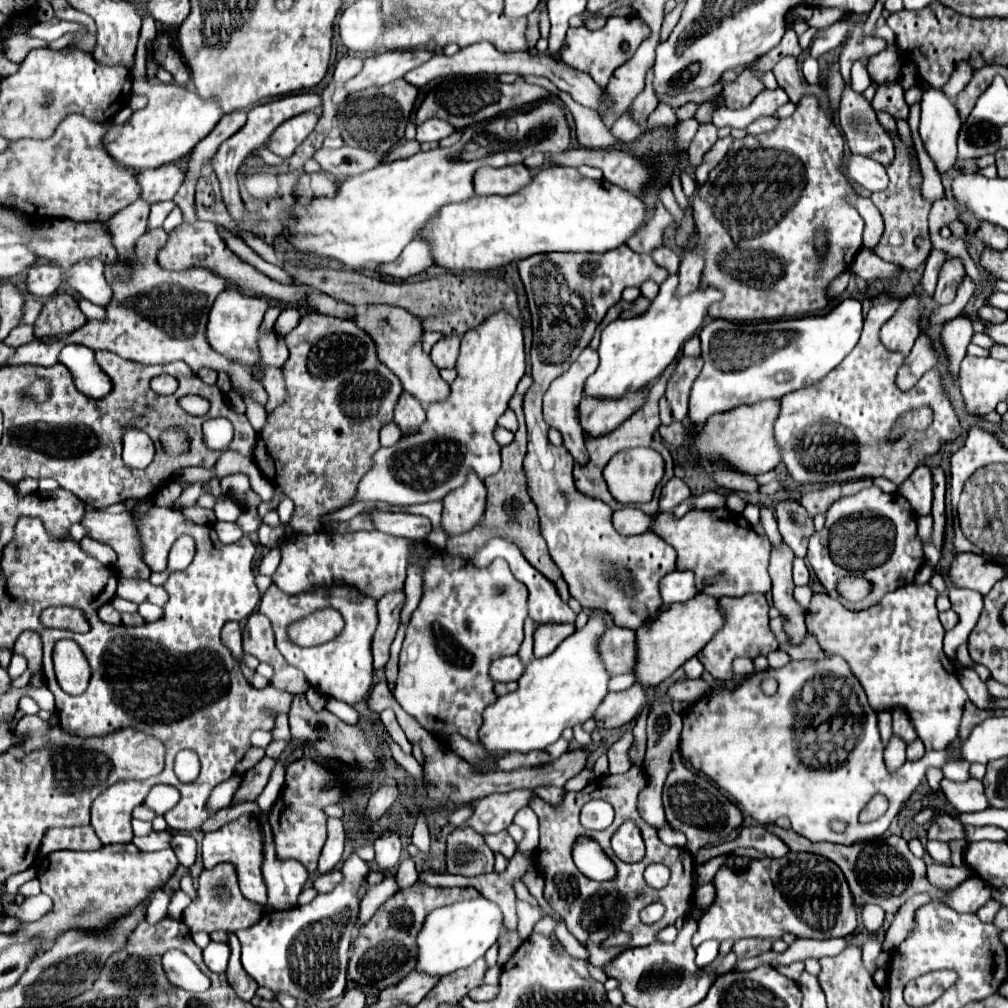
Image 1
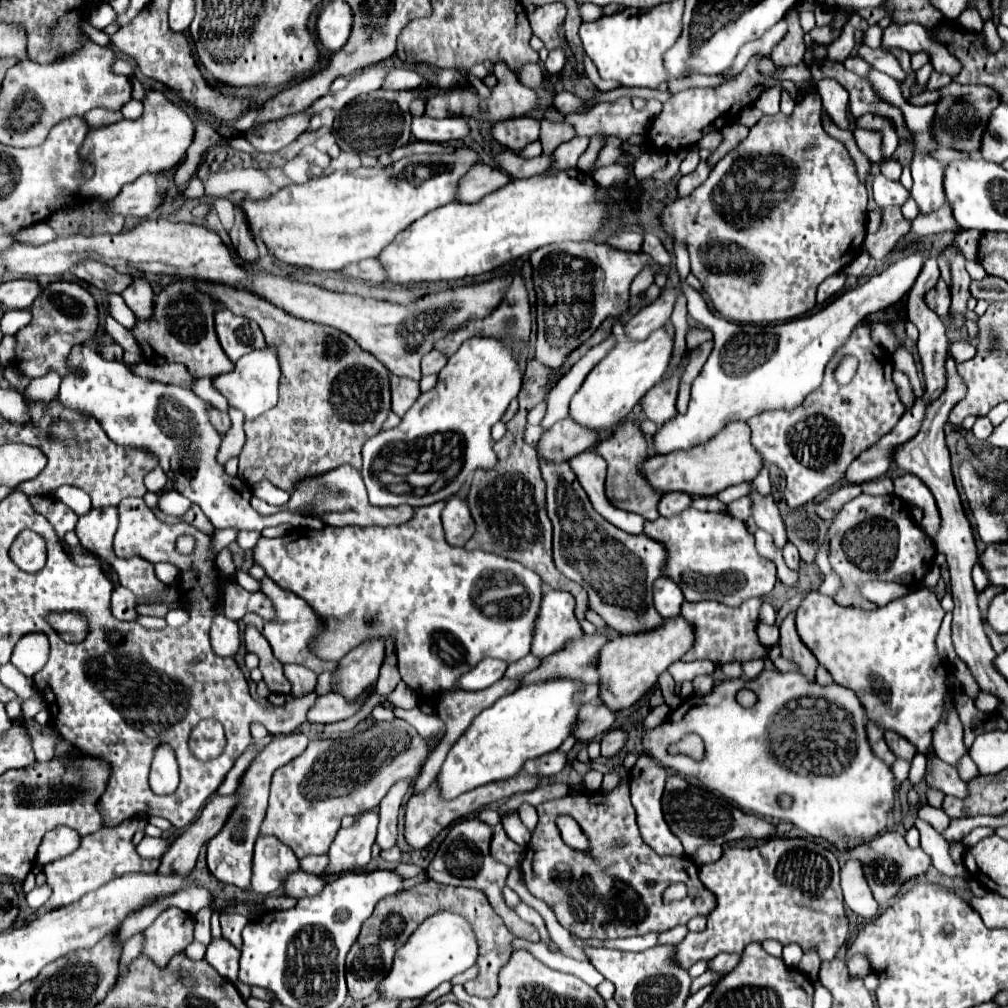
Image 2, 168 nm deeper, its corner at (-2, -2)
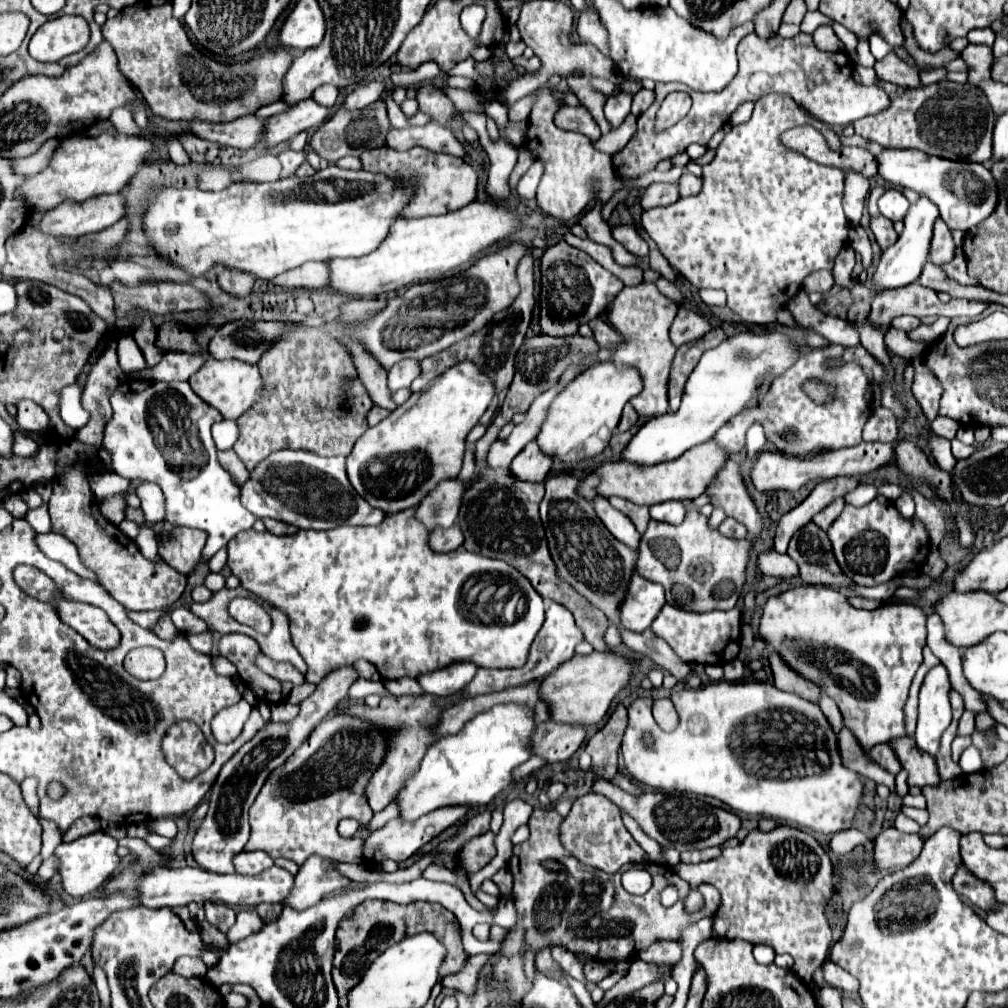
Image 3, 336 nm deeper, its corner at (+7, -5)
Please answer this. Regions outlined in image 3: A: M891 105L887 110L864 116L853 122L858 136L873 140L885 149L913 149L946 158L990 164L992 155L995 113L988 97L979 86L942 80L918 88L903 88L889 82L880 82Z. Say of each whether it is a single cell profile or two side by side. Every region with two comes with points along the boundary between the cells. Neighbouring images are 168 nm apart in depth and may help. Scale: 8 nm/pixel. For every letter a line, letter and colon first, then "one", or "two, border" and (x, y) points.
A: one

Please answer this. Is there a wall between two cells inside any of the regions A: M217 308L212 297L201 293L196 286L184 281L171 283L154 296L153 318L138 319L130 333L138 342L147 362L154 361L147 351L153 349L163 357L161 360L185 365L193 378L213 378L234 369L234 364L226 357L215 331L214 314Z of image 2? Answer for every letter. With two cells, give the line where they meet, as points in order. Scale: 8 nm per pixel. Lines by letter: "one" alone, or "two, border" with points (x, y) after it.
A: one

